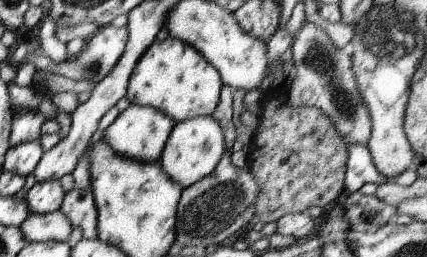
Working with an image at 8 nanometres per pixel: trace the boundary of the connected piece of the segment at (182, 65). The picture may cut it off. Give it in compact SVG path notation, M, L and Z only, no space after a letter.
M166 37L164 41L154 41L138 59L130 79L126 99L132 105L154 107L168 115L174 125L192 117L212 117L220 99L220 75L212 65L188 43L180 39Z

